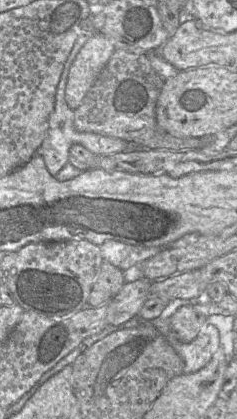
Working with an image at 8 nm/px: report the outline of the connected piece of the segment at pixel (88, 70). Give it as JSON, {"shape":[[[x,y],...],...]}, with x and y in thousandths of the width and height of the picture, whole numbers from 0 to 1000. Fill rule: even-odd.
{"shape":[[[422,79],[342,115],[291,165],[274,210],[274,241],[300,260],[342,248],[481,122],[481,105]]]}

